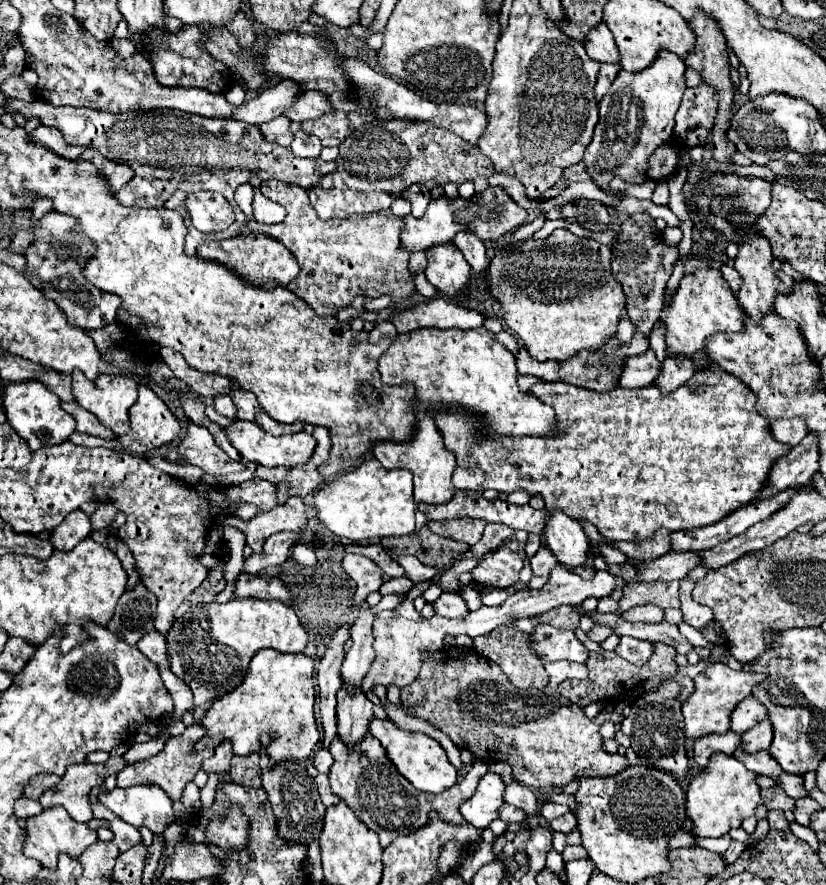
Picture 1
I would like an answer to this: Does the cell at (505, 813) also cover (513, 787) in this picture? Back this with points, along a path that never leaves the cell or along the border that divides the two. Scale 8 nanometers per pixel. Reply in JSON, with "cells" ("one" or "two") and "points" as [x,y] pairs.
{"cells":"two","points":[[505,803],[511,804],[512,806],[516,806],[516,808],[521,808],[527,815]]}

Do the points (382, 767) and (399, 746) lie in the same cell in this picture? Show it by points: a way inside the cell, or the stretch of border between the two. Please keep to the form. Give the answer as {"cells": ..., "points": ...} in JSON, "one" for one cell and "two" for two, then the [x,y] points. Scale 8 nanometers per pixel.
{"cells":"two","points":[[368,733],[380,741],[393,767],[396,767],[396,770],[416,790],[439,794],[456,784],[459,779]]}

